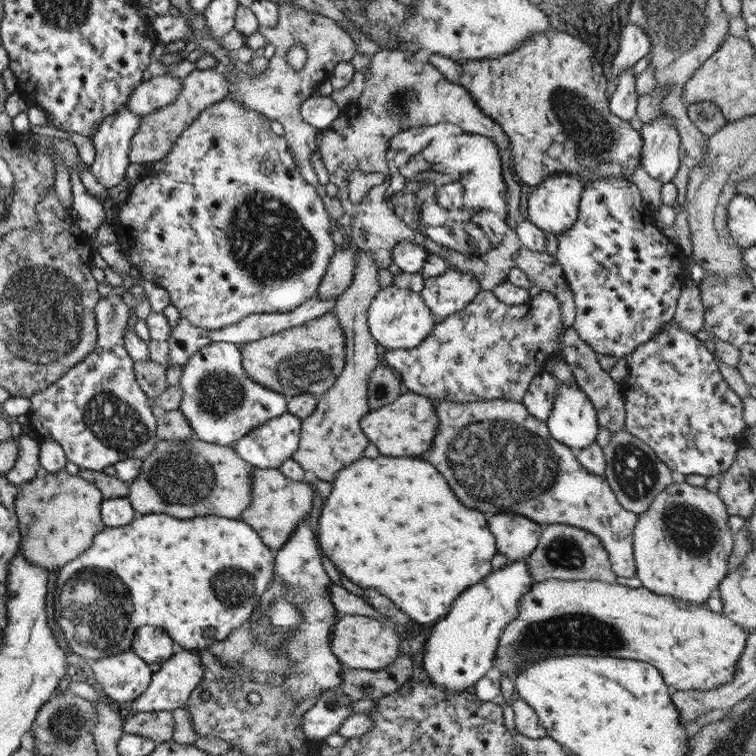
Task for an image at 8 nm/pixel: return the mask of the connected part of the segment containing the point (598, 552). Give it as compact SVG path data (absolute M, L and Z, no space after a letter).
M549 524L542 527L538 543L525 561L533 582L555 578L563 581L583 579L615 584L616 576L611 570L607 555L599 538L589 534L587 530L565 524Z

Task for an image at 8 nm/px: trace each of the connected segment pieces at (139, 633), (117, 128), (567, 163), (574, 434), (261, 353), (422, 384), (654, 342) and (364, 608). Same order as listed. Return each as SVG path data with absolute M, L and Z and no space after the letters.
M143 625L135 629L131 639L131 649L140 656L147 664L157 663L160 665L176 651L175 644L163 629Z
M123 107L107 115L103 118L101 124L97 126L95 135L92 138L92 142L95 144L93 146L94 160L87 168L102 188L114 187L124 179L125 169L127 169L128 165L127 152L129 152L129 143L133 133L139 127L139 119L140 117L137 114L125 110Z
M555 28L539 33L533 33L529 37L523 39L523 43L517 49L507 52L496 57L487 57L480 59L465 59L465 62L457 64L455 70L451 68L439 68L439 56L431 53L427 56L427 63L434 66L437 70L443 70L443 74L447 76L449 82L461 85L470 94L471 100L487 115L493 122L501 126L505 136L509 139L509 150L512 164L515 168L515 174L520 182L528 187L535 187L539 182L543 181L547 175L555 173L567 173L567 175L581 175L581 179L585 182L592 181L601 177L623 177L630 179L635 167L640 165L642 138L639 131L631 128L628 122L617 118L611 114L609 110L609 100L605 95L605 86L607 80L601 72L601 66L595 60L595 51L589 48L587 43L581 41L577 37L569 36L565 32L555 32Z
M557 382L553 408L545 424L551 437L574 451L595 442L596 412L575 382Z
M333 312L312 318L308 322L255 339L239 346L241 367L258 385L286 399L296 394L309 393L318 396L336 380L344 366L344 338L338 318Z
M479 290L471 303L464 306L463 309L447 316L442 319L437 319L437 322L431 328L429 336L423 338L423 341L412 349L387 349L383 354L385 364L389 366L398 376L401 382L411 393L415 393L430 400L447 400L447 402L477 402L477 401L490 401L491 399L509 399L512 401L520 401L525 394L531 379L544 369L547 360L551 360L553 352L560 346L560 334L563 332L563 324L560 318L559 302L555 300L555 296L547 291L532 291L530 297L523 304L507 305L499 302L497 297L491 291Z
M673 319L663 323L650 340L624 356L627 375L623 380L625 400L624 429L647 444L670 471L696 474L707 479L729 468L737 452L741 432L746 430L742 402L729 388L718 370L716 360L693 333L682 330Z
M329 584L327 586L327 595L333 603L333 607L338 614L351 616L367 616L378 621L385 621L385 617L375 610L370 604L363 602L361 597L348 592L344 587Z

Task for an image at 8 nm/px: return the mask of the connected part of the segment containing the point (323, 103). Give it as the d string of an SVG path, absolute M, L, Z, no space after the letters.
M309 96L299 103L299 116L318 130L331 124L333 119L339 119L341 107L337 106L331 96Z

